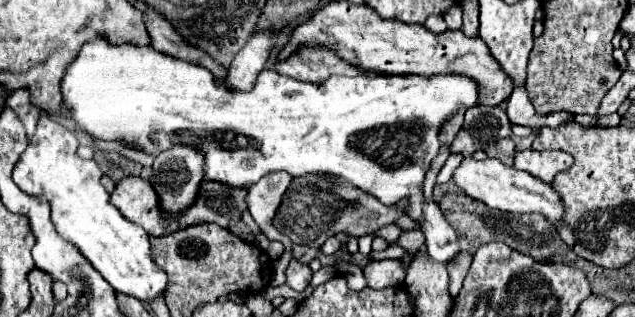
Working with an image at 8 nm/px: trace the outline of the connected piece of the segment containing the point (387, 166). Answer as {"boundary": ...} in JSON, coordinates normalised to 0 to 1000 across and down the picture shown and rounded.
{"boundary":[[[156,114],[137,132],[121,189],[112,196],[96,259],[96,290],[112,379],[143,416],[153,442],[194,448],[238,492],[247,492],[276,454],[310,461],[323,492],[323,555],[364,593],[386,593],[436,536],[458,555],[480,555],[483,543],[502,536],[518,543],[572,593],[572,606],[591,618],[606,650],[622,650],[631,631],[641,631],[635,669],[666,726],[682,820],[710,833],[726,795],[720,732],[701,694],[691,644],[669,631],[666,568],[679,505],[691,486],[694,448],[688,423],[694,391],[720,353],[723,328],[735,341],[751,334],[751,259],[742,246],[720,233],[691,233],[679,246],[521,240],[499,271],[458,252],[433,221],[414,221],[395,290],[373,290],[357,284],[351,259],[339,271],[335,233],[320,208],[276,189],[235,145],[175,145]]]}

